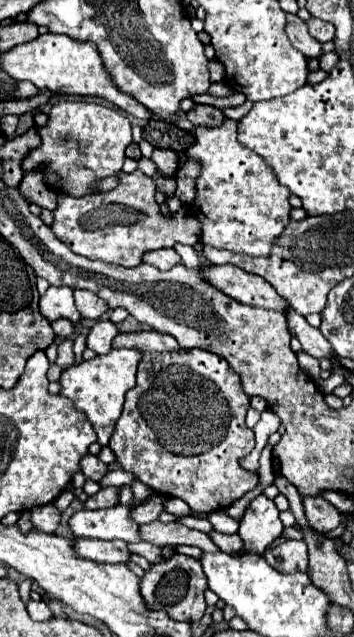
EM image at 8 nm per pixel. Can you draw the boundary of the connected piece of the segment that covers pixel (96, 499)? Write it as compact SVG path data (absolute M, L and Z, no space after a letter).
M108 486L108 488L100 488L98 494L90 496L86 500L86 508L88 510L98 510L98 508L112 508L118 504L118 492L120 488L114 488L114 486Z

